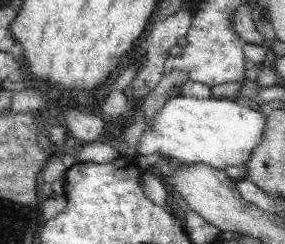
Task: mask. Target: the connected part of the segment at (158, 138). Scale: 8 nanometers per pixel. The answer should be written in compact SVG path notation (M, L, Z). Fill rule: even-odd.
M179 94L168 99L152 117L134 157L161 153L162 157L181 163L206 163L221 170L228 165L247 165L265 135L265 124L265 111L255 111L242 103L237 105L229 98L197 99Z

